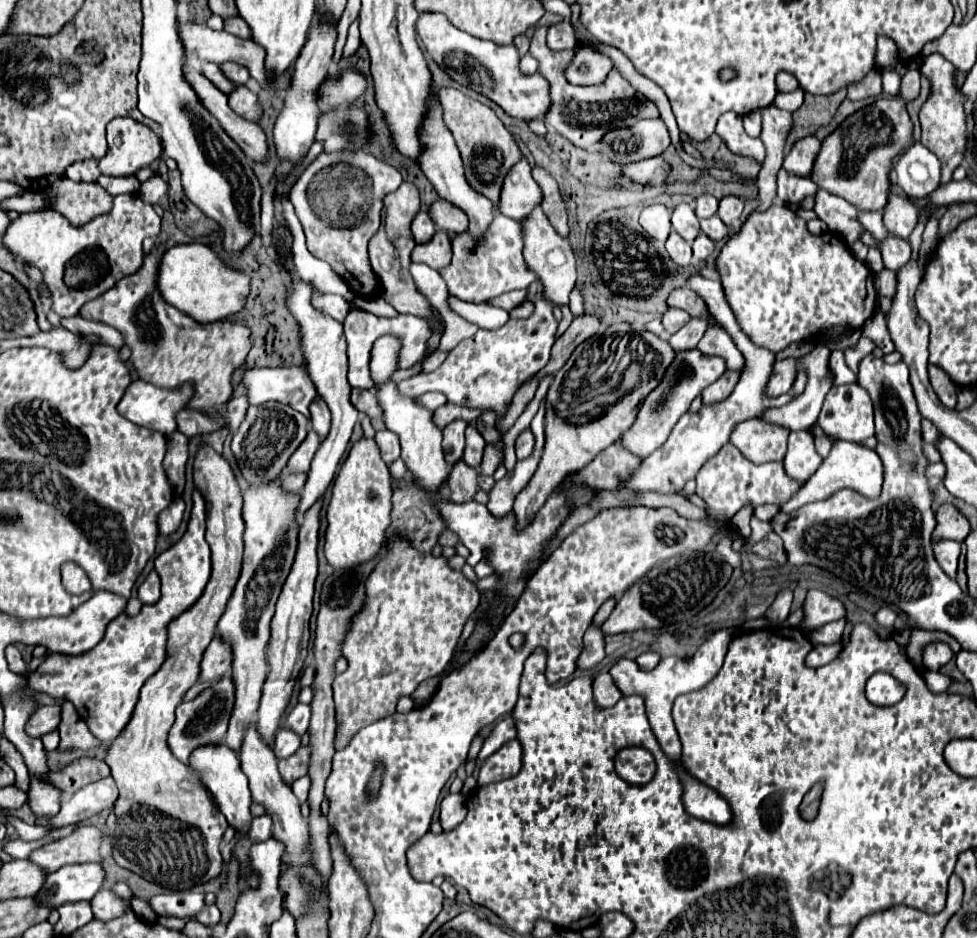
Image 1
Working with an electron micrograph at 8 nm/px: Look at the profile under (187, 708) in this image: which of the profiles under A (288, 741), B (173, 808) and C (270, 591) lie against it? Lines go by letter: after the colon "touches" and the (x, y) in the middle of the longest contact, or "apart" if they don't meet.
A: apart
B: touches (168, 743)
C: touches (233, 706)

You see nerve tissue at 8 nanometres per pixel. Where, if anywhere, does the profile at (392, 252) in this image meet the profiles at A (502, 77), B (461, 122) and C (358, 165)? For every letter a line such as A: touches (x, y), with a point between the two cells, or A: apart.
A: apart
B: apart
C: touches (374, 234)

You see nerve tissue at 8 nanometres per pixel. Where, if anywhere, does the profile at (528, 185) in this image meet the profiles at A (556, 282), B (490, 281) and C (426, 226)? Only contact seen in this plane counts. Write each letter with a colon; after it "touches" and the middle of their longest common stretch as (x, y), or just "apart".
A: touches (530, 213)
B: touches (512, 218)
C: apart

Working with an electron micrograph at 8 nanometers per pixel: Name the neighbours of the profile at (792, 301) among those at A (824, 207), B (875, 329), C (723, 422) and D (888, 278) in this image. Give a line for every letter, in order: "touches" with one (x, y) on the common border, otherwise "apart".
A: touches (839, 237)
B: touches (868, 318)
C: touches (740, 323)
D: touches (875, 284)

